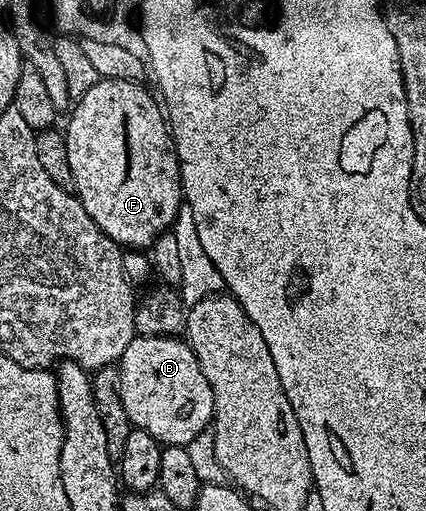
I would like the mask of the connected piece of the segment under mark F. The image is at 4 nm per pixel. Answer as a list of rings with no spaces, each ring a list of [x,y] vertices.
[[[98,78],[97,83],[76,100],[68,116],[69,127],[64,128],[67,161],[75,177],[73,191],[77,200],[91,213],[91,221],[125,249],[152,248],[154,241],[172,228],[183,204],[181,163],[177,160],[166,112],[143,88],[141,83]]]

